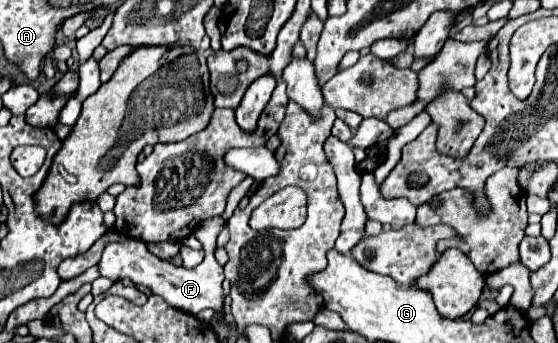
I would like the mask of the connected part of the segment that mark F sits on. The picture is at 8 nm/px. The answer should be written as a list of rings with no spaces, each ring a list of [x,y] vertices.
[[[212,217],[194,229],[193,234],[201,242],[204,250],[204,261],[200,265],[196,265],[194,269],[178,267],[174,263],[158,259],[156,255],[152,255],[146,249],[144,241],[140,241],[140,239],[124,239],[124,241],[106,245],[102,259],[98,261],[98,271],[102,277],[106,277],[110,281],[120,281],[120,279],[128,277],[132,283],[148,287],[154,295],[162,297],[170,307],[180,309],[184,313],[196,315],[208,307],[214,311],[220,311],[225,299],[222,288],[225,277],[223,266],[218,265],[218,261],[214,259],[214,249],[216,249],[216,237],[218,237],[222,225],[224,225],[224,217]]]

